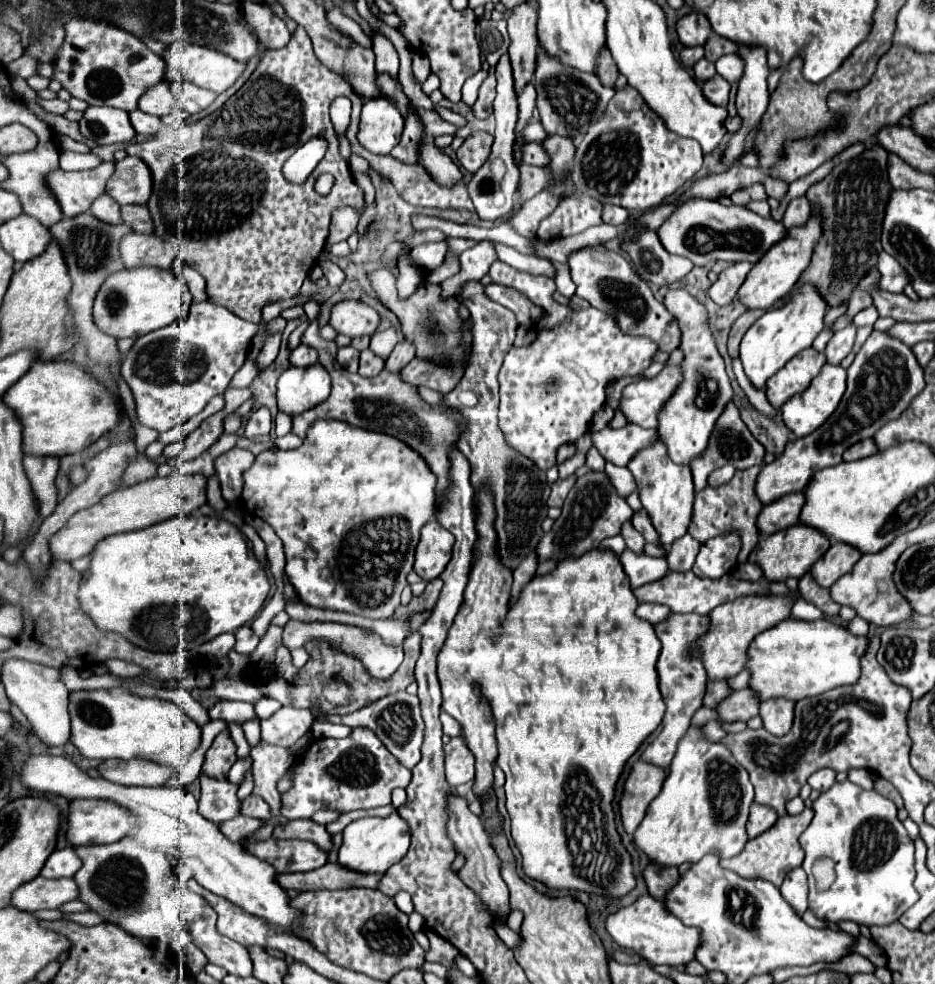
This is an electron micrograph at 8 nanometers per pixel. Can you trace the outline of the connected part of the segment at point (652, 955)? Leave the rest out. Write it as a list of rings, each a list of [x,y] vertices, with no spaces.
[[[642,895],[634,903],[610,913],[604,921],[610,937],[622,947],[642,955],[650,965],[684,965],[694,959],[698,947],[698,931],[686,927],[680,919],[674,919],[668,911],[662,911],[662,903],[652,895]]]

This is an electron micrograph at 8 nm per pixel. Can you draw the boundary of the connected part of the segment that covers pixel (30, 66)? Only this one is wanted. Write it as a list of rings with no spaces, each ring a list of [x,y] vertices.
[[[22,55],[20,59],[16,59],[14,63],[10,63],[6,69],[12,77],[22,77],[22,79],[28,79],[32,75],[36,75],[36,65],[38,61],[34,57],[28,57],[28,55]]]

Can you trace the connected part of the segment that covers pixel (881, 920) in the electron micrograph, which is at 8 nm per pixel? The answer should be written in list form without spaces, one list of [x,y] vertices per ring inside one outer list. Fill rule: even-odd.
[[[844,781],[836,783],[832,789],[824,791],[814,801],[814,819],[808,829],[800,837],[800,845],[806,851],[802,869],[808,875],[810,893],[808,893],[808,909],[818,917],[832,923],[838,921],[854,921],[858,925],[874,927],[874,925],[890,925],[900,919],[904,911],[908,911],[918,901],[918,891],[914,889],[914,841],[908,837],[904,825],[896,817],[896,805],[878,795],[874,789],[864,791],[862,787]],[[828,857],[834,861],[836,879],[828,889],[816,889],[816,881],[812,875],[812,865]]]

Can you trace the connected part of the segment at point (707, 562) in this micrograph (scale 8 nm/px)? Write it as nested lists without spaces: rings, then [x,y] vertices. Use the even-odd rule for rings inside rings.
[[[736,531],[718,535],[702,543],[692,573],[698,577],[722,577],[736,567],[736,557],[740,553],[740,535]]]

